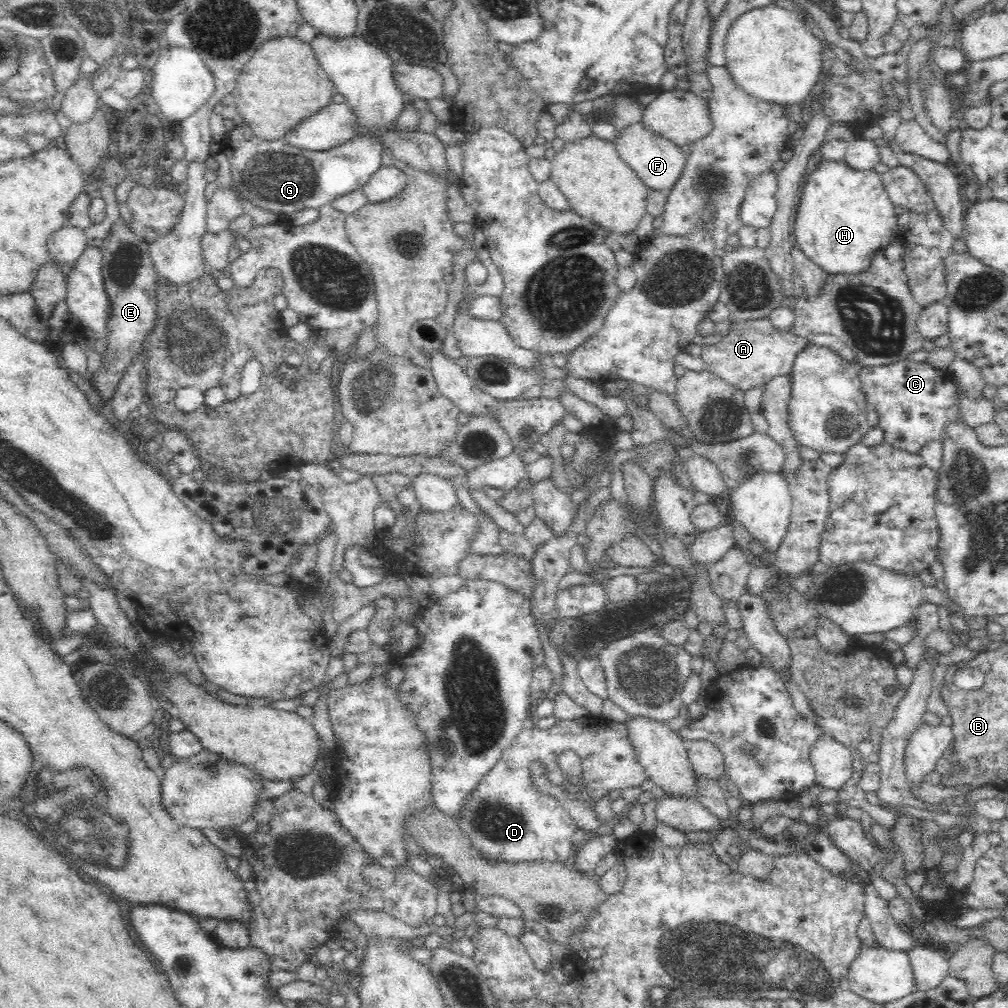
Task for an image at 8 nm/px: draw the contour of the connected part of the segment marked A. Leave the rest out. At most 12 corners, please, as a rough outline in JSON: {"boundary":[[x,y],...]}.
{"boundary":[[768,317],[703,345],[705,369],[740,392],[788,376],[808,344]]}

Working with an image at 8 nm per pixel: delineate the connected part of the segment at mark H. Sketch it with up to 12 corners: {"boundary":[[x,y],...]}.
{"boundary":[[818,165],[793,233],[830,277],[897,240],[874,170]]}

